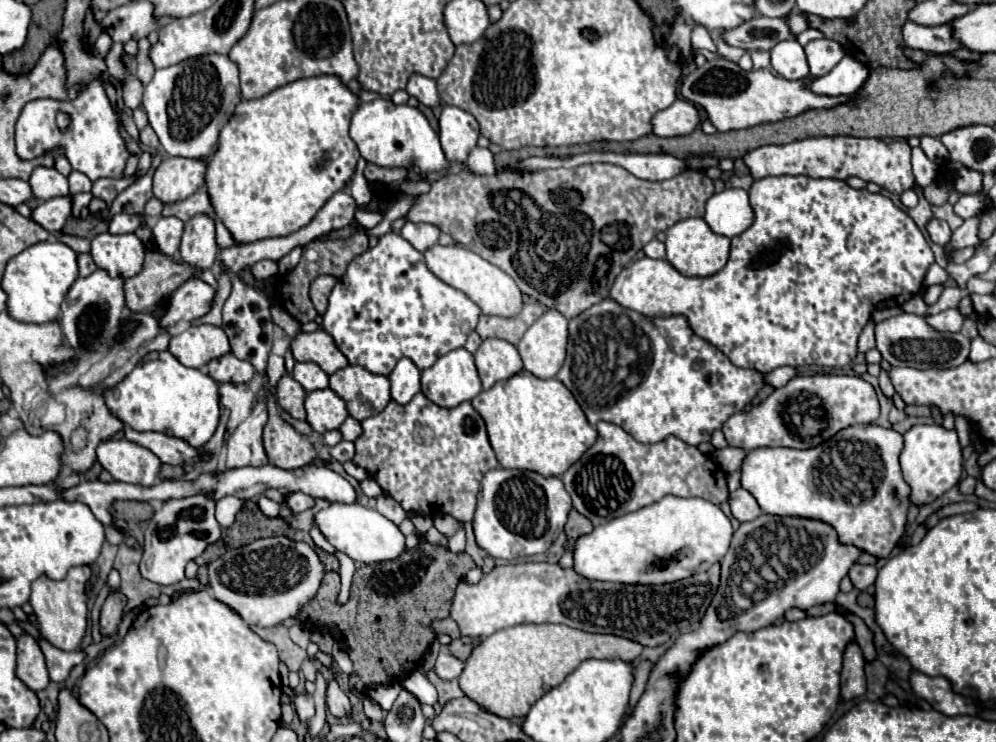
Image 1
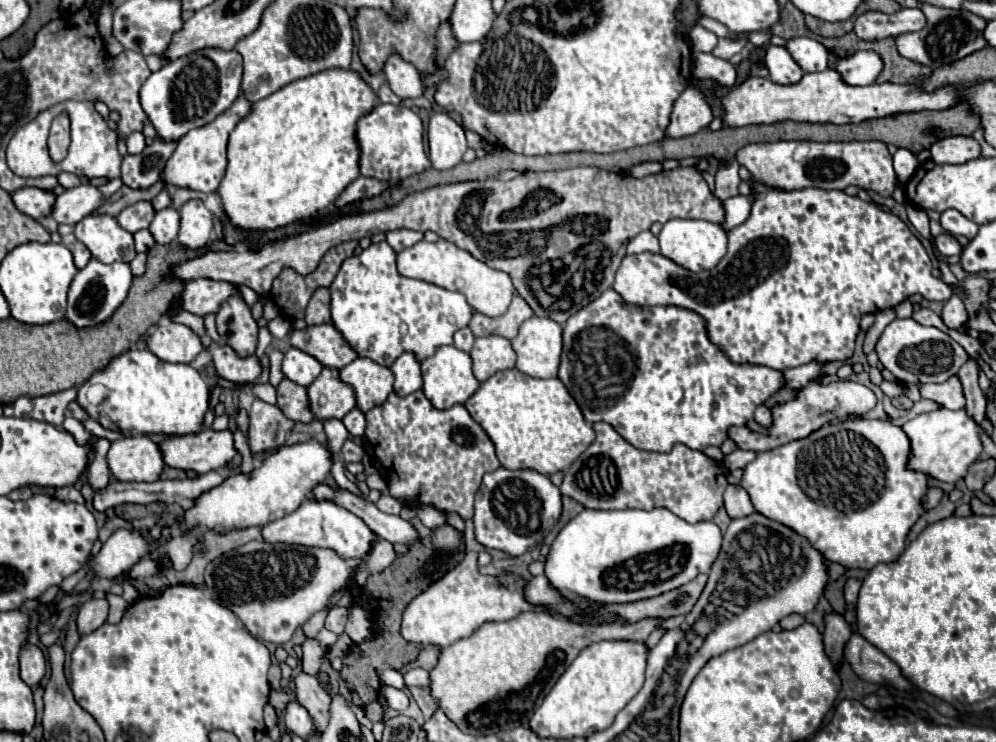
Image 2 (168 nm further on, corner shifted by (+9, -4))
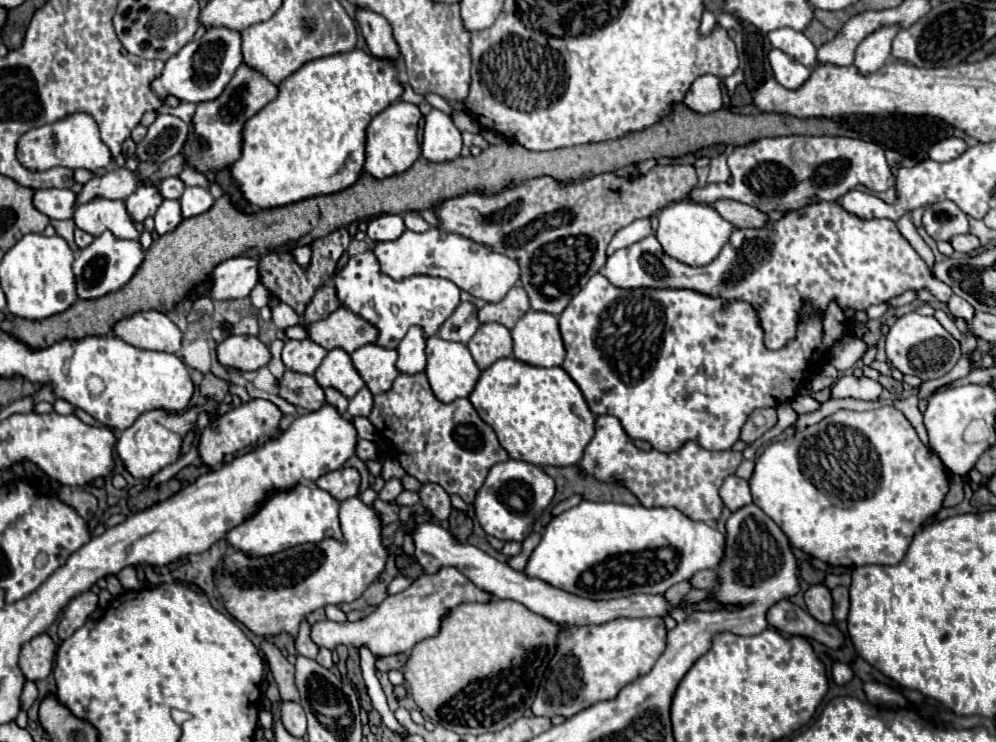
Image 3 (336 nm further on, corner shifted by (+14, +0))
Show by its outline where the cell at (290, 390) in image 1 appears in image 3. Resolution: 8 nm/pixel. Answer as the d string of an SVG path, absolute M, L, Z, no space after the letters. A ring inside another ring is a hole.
M286 370L280 386L278 386L278 394L282 398L286 398L290 404L300 406L308 412L318 410L324 404L324 390L322 386L314 380L314 376L308 374L300 374L294 370Z

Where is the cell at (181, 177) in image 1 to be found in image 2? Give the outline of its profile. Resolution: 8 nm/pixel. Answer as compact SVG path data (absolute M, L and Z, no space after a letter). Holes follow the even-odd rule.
M241 94L235 104L221 116L217 116L211 124L203 126L203 128L195 128L191 130L187 136L183 136L177 142L175 152L171 154L171 158L167 160L165 168L163 168L163 176L159 178L165 188L189 188L189 190L197 190L197 192L217 192L217 186L225 174L225 166L227 166L227 136L229 132L235 128L235 124L249 112L251 104L249 100Z

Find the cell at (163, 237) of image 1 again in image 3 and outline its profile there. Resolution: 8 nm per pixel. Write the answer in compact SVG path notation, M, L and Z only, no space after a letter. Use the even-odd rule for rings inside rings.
M164 200L154 214L154 222L156 222L156 232L160 236L172 232L182 222L182 210L178 200Z

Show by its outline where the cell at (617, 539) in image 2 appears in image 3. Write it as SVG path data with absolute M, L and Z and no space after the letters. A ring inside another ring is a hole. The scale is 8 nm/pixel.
M584 500L578 506L556 516L540 544L532 550L524 574L528 578L538 578L554 588L564 592L592 598L592 600L610 600L630 594L664 594L670 586L688 580L694 572L706 568L718 568L722 560L724 534L716 528L690 520L676 508L644 508L642 504L616 504L616 502L590 502Z

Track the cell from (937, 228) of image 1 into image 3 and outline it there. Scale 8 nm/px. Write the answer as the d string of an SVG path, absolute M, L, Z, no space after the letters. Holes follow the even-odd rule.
M974 234L954 236L954 238L950 240L950 244L952 244L952 248L954 248L956 252L964 252L964 254L970 254L970 252L974 252L976 248L980 248L980 240L978 240L978 236L974 236Z

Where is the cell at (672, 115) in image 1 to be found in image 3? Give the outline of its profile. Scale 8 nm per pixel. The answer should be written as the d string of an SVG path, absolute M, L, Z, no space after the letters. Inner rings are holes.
M706 74L694 80L690 92L684 98L684 104L698 114L708 114L720 110L722 102L722 78Z

